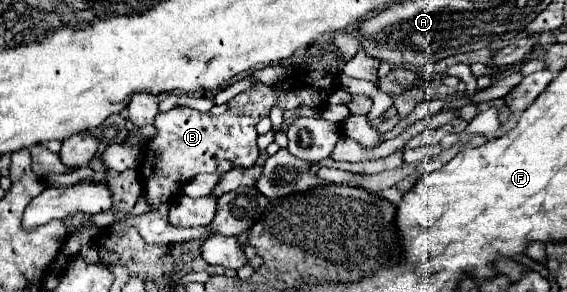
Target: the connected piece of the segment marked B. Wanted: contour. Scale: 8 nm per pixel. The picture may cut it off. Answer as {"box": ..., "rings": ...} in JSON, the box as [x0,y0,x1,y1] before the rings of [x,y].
{"box":[140,68,338,210],"rings":[[[332,68],[300,72],[294,78],[264,86],[260,82],[252,84],[246,92],[236,94],[225,104],[215,105],[208,112],[198,112],[186,106],[176,106],[168,112],[156,116],[154,126],[158,128],[156,138],[152,138],[144,148],[144,160],[140,172],[144,176],[144,188],[152,210],[162,202],[168,202],[176,192],[202,172],[216,172],[220,160],[230,160],[234,166],[252,166],[258,160],[256,148],[256,124],[260,118],[268,116],[274,106],[280,110],[294,110],[298,106],[322,108],[328,102],[328,96],[338,86],[338,72]]]}

